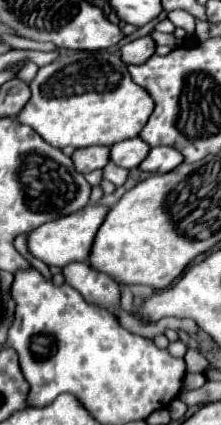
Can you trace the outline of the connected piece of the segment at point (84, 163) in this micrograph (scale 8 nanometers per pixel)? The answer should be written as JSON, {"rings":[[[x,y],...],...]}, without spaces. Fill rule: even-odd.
{"rings":[[[108,147],[76,149],[72,153],[72,161],[80,173],[90,173],[94,169],[102,169],[110,161],[110,149]]]}

